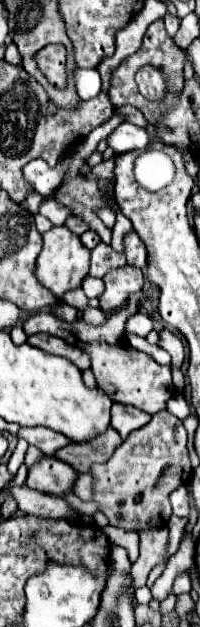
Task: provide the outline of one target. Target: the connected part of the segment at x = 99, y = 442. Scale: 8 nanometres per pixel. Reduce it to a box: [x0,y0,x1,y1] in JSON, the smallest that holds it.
[55,426,121,472]

